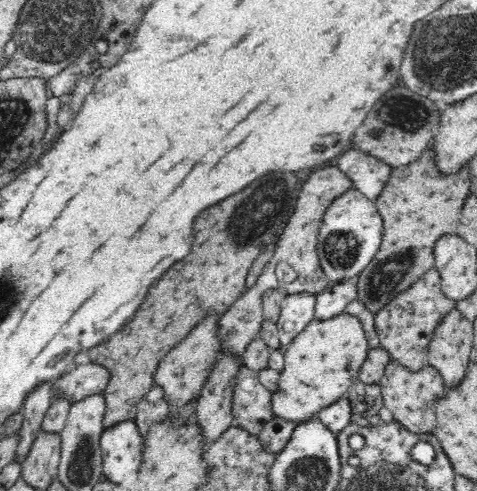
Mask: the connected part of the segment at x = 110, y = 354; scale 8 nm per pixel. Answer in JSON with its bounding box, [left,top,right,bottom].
[89,172,298,429]

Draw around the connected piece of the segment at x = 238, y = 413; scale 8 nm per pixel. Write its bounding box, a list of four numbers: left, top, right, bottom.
[232,368,272,435]

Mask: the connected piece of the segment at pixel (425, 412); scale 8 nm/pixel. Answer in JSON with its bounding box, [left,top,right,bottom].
[378,360,446,434]

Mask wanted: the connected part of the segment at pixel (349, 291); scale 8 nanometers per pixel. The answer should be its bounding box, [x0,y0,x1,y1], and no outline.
[314,278,358,320]

